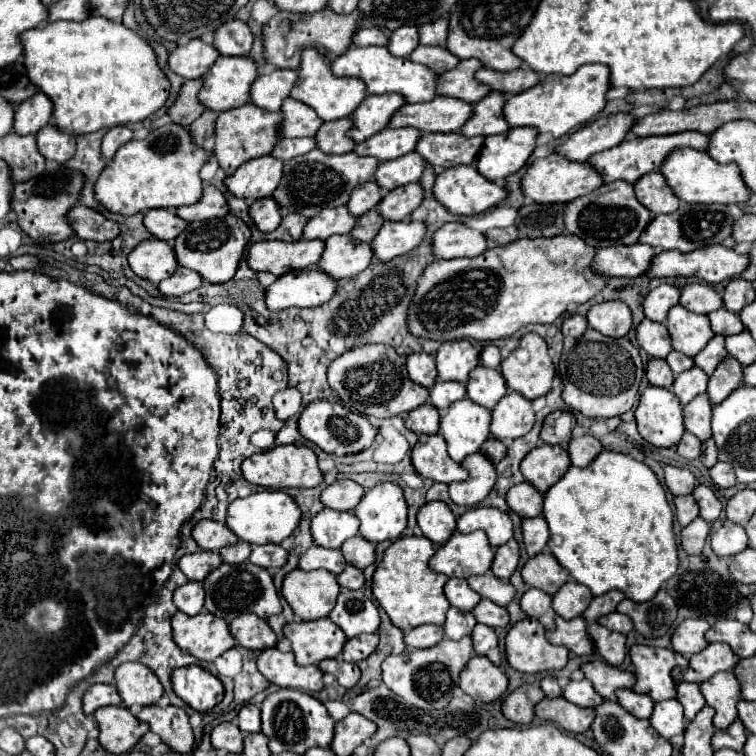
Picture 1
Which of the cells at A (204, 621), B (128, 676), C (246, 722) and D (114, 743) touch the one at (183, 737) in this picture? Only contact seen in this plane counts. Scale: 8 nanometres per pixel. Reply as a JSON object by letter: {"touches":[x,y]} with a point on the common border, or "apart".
{"A":"apart","B":{"touches":[150,705]},"C":"apart","D":{"touches":[143,722]}}

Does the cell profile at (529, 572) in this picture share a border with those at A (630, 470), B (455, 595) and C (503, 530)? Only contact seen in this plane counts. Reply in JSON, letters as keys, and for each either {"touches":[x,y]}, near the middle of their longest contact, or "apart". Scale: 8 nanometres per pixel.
{"A":{"touches":[558,562]},"B":"apart","C":"apart"}

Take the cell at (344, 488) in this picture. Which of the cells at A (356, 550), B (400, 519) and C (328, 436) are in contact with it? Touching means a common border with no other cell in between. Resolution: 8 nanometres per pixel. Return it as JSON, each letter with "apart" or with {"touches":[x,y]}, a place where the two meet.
{"A":"apart","B":{"touches":[359,501]},"C":"apart"}

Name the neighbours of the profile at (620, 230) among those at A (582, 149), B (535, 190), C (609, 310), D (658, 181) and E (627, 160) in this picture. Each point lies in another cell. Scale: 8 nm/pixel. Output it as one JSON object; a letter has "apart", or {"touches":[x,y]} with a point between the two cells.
{"A":"apart","B":{"touches":[585,194]},"C":"apart","D":{"touches":[640,201]},"E":{"touches":[619,179]}}

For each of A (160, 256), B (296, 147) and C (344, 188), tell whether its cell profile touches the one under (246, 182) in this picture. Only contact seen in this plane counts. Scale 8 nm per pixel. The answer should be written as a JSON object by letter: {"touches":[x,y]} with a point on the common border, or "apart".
{"A":"apart","B":{"touches":[276,157]},"C":{"touches":[280,180]}}

